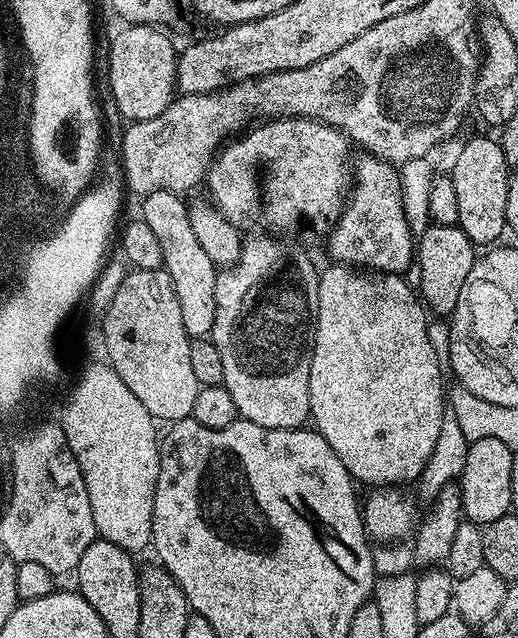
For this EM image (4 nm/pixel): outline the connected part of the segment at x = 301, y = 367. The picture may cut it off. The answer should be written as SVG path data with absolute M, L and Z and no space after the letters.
M264 234L268 236L252 236L243 241L240 246L240 257L236 264L232 264L229 268L217 271L216 274L216 289L214 290L214 326L212 327L212 335L210 337L214 346L218 346L218 354L222 354L222 368L224 370L224 388L230 390L230 398L234 398L234 406L238 406L240 416L245 420L254 422L258 426L266 426L267 428L303 428L309 423L312 411L310 410L310 362L312 361L312 351L314 350L314 342L316 341L316 303L318 302L318 268L312 265L312 260L299 248L296 244L291 244L291 239L277 238L272 234Z

